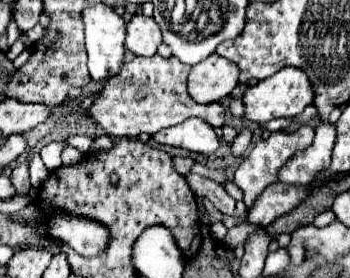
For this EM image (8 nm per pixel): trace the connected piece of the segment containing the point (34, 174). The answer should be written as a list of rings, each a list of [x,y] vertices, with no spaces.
[[[39,154],[34,156],[29,161],[29,174],[32,187],[39,188],[46,180],[49,170],[43,164]]]

